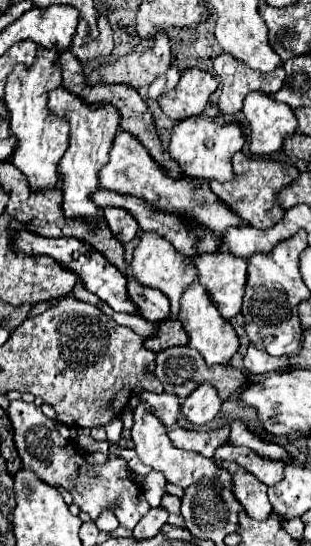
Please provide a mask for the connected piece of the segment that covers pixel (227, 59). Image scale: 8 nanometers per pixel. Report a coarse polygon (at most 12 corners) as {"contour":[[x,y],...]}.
{"contour":[[227,53],[215,59],[223,115],[239,113],[259,90],[260,72]]}

